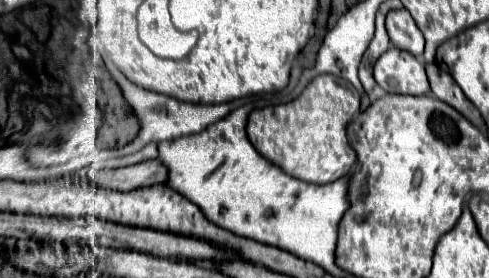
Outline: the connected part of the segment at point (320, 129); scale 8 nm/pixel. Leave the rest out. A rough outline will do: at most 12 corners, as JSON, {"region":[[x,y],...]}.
{"region":[[332,74],[254,110],[254,148],[286,174],[328,184],[356,152],[360,94]]}

